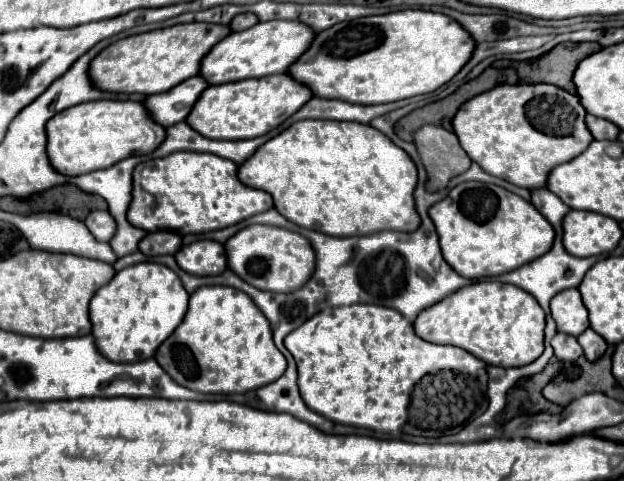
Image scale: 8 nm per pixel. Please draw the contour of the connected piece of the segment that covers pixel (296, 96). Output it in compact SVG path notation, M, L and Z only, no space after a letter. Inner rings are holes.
M287 73L267 75L261 79L243 79L237 83L211 85L207 93L203 93L193 105L187 123L209 139L253 139L279 127L309 99L313 99L311 89L307 89Z

